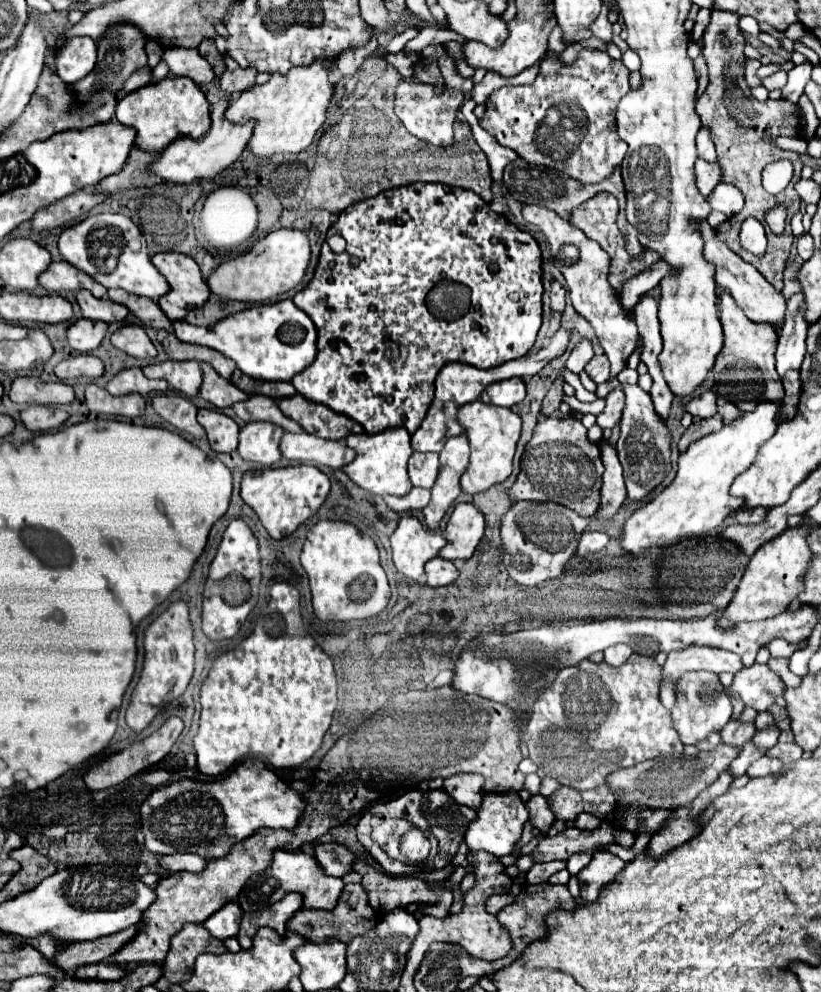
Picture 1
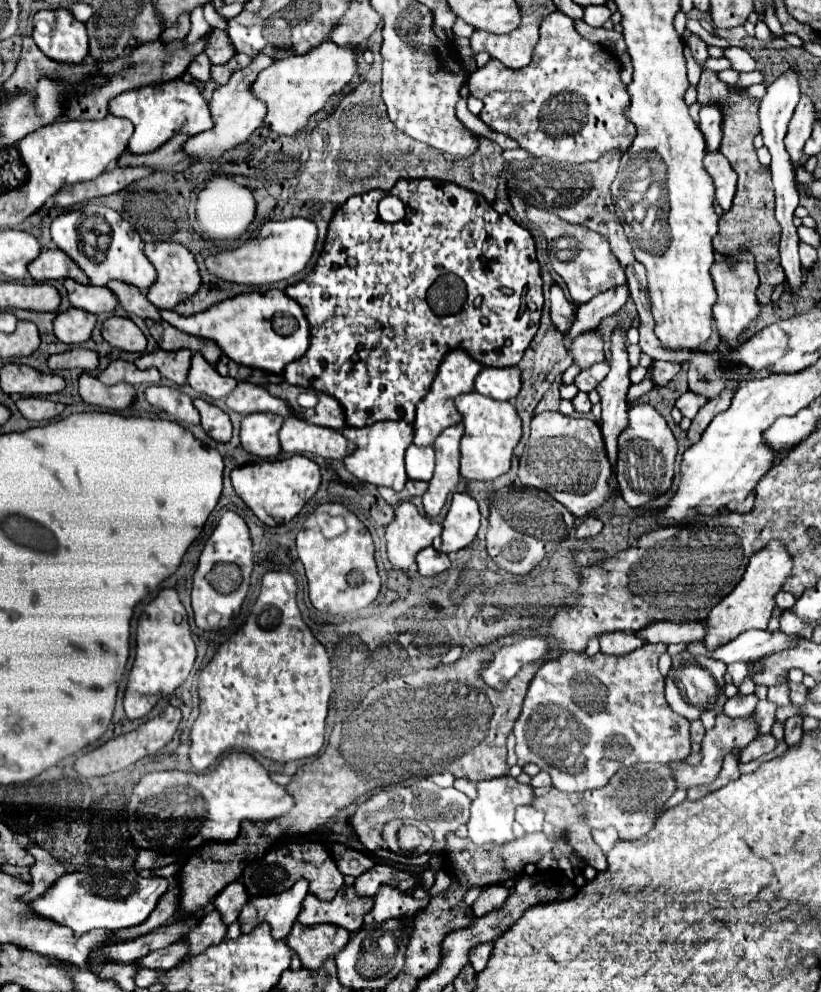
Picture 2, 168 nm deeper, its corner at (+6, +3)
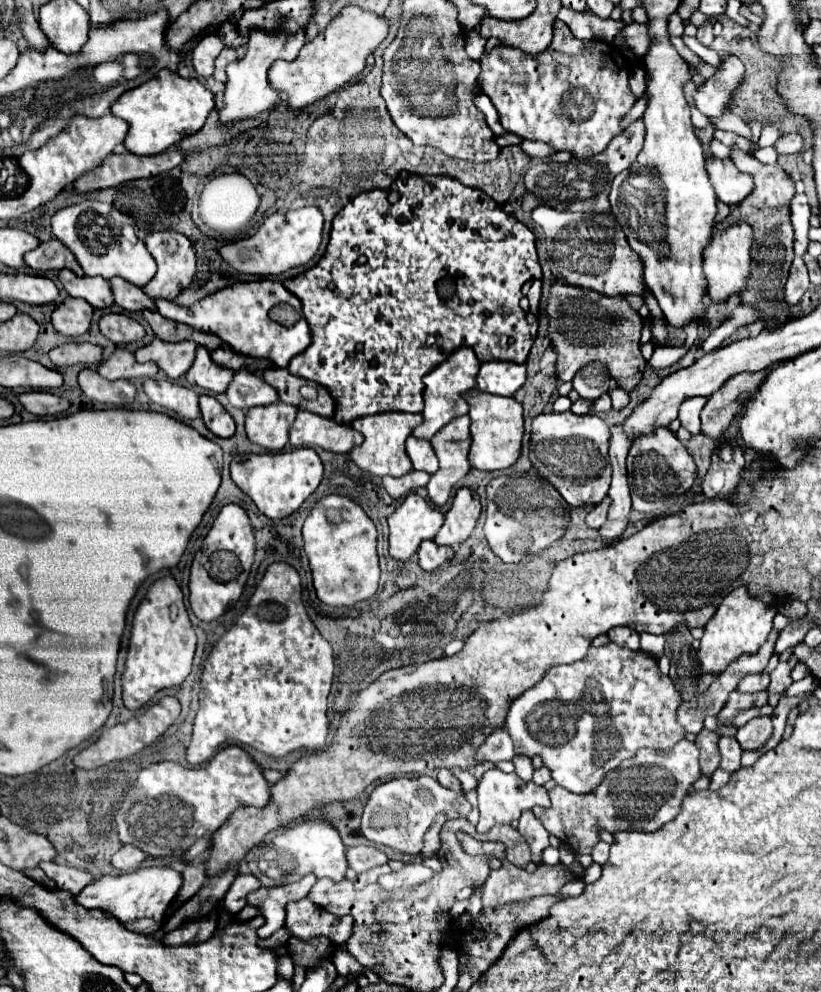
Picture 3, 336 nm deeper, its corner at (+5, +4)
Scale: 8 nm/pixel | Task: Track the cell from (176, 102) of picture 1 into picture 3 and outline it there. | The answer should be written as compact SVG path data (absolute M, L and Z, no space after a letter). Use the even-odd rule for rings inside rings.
M161 69L157 77L145 81L143 85L123 93L113 105L111 111L115 117L121 117L129 123L129 133L125 137L125 147L135 155L157 155L181 141L189 133L197 133L213 111L213 95L197 81L183 79L169 69Z

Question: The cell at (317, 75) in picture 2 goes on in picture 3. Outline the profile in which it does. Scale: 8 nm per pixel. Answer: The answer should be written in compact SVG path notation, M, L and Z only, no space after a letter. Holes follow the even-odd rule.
M345 7L337 19L333 19L325 31L307 41L295 61L275 61L269 69L269 85L289 105L289 113L295 115L307 105L323 99L325 95L341 89L353 77L365 69L365 59L387 37L389 23L375 13L361 7Z

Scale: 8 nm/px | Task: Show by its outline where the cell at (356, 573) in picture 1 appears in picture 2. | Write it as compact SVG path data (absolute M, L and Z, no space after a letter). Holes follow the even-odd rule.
M320 504L298 532L296 546L306 568L314 608L346 614L362 610L376 600L380 592L380 576L374 562L374 542L368 528L344 504ZM322 532L340 532L340 536L328 538Z

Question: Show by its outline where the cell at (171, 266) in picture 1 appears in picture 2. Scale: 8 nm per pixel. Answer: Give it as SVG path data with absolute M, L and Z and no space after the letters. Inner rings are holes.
M154 242L146 244L146 256L154 264L158 278L148 290L148 300L160 308L160 310L172 310L176 304L188 300L198 288L200 288L200 276L198 276L198 266L194 260L194 254L176 242Z

